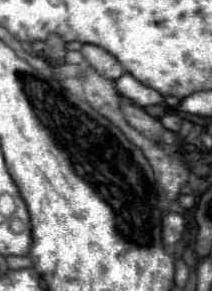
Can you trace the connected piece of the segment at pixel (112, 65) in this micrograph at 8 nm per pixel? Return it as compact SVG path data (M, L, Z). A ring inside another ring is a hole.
M84 44L80 52L82 52L82 56L86 58L86 62L88 62L98 74L102 74L104 78L116 80L116 78L120 78L120 76L124 74L122 64L120 64L110 52L106 52L104 48L94 46L94 44Z

